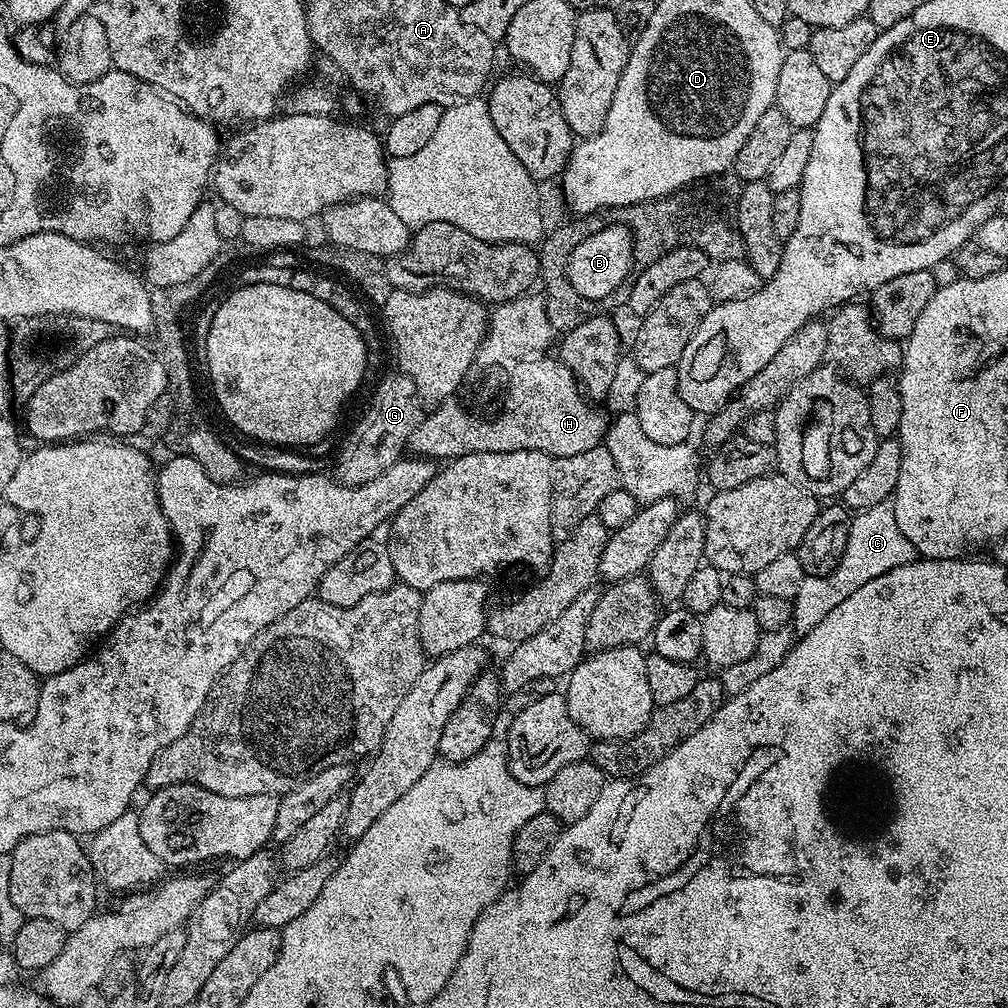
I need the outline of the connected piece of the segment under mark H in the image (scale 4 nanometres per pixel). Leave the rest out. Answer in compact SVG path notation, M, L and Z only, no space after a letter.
M559 358L538 360L527 359L524 369L519 371L518 382L512 383L508 412L504 412L496 424L480 424L480 420L472 420L472 412L464 408L459 400L449 398L435 405L429 411L432 413L421 419L418 430L414 430L408 440L408 448L416 451L413 453L417 457L447 462L471 452L538 450L559 458L586 454L586 450L601 447L605 443L609 417L591 408L593 405L582 391L576 375Z

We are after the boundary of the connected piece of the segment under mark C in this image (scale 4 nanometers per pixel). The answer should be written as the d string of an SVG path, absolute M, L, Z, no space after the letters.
M891 500L878 502L878 506L861 508L852 516L850 538L846 538L846 550L842 550L842 558L838 558L838 566L825 576L805 576L798 594L792 599L791 629L797 637L810 634L830 610L835 610L841 602L846 602L850 594L854 594L866 582L886 574L898 566L906 566L917 559L916 547L898 530L898 522L894 518L894 506Z

